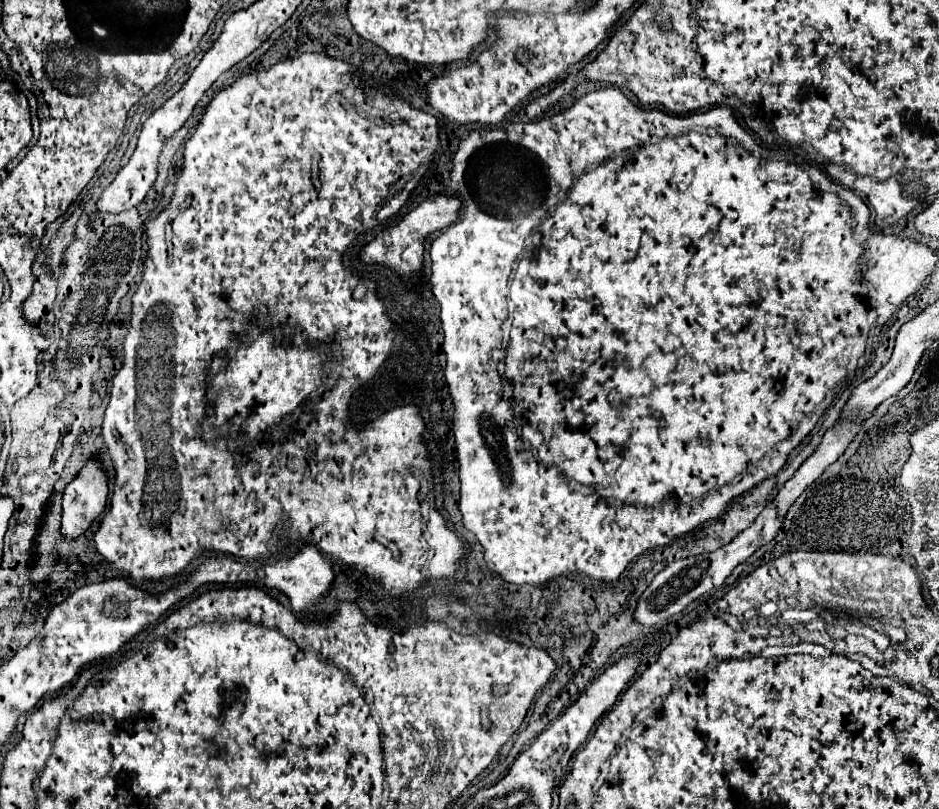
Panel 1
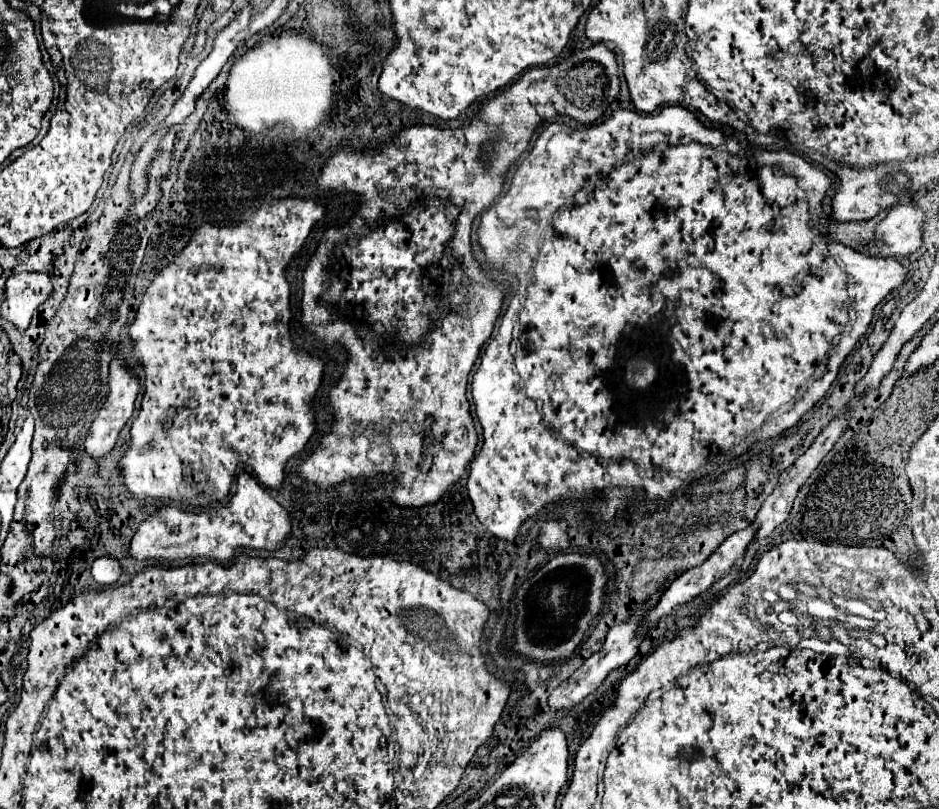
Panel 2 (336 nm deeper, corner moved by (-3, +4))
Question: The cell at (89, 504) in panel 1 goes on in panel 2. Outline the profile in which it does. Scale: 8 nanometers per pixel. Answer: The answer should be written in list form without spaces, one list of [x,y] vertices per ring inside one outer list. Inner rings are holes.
[[[114,357],[112,363],[110,363],[110,393],[106,397],[106,403],[102,405],[96,421],[92,423],[88,435],[86,435],[86,455],[88,457],[104,457],[112,451],[112,447],[116,445],[118,441],[118,435],[122,431],[122,427],[126,425],[126,421],[130,419],[132,411],[134,411],[134,401],[136,401],[136,395],[138,395],[138,379],[136,375],[124,367],[124,361],[120,357]]]

